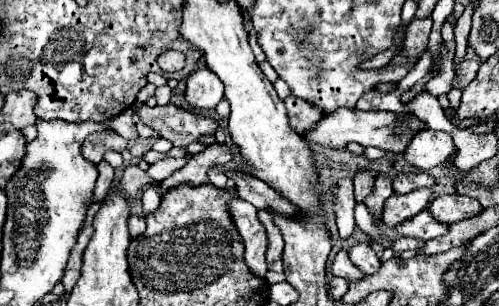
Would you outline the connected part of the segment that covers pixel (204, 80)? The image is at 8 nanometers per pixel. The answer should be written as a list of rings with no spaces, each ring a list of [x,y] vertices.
[[[198,68],[188,80],[184,98],[192,108],[198,110],[214,110],[218,102],[224,96],[224,84],[216,74],[212,74],[208,68]]]

